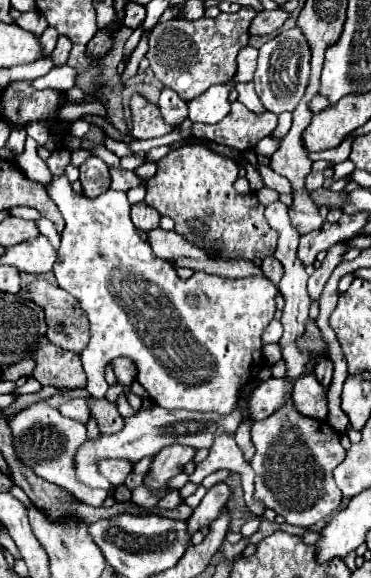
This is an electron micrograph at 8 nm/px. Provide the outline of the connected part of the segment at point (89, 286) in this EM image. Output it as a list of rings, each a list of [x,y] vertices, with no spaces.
[[[66,174],[52,176],[46,192],[66,220],[58,258],[54,262],[56,282],[80,302],[90,320],[90,342],[80,354],[88,376],[86,390],[90,398],[105,397],[109,388],[104,375],[108,358],[128,356],[138,368],[138,382],[158,406],[168,410],[232,412],[242,386],[246,386],[264,364],[262,332],[274,318],[274,296],[278,294],[278,288],[264,276],[232,280],[194,272],[192,278],[180,280],[176,268],[154,256],[150,244],[142,240],[132,224],[126,192],[110,188],[98,198],[86,198],[72,190]]]

